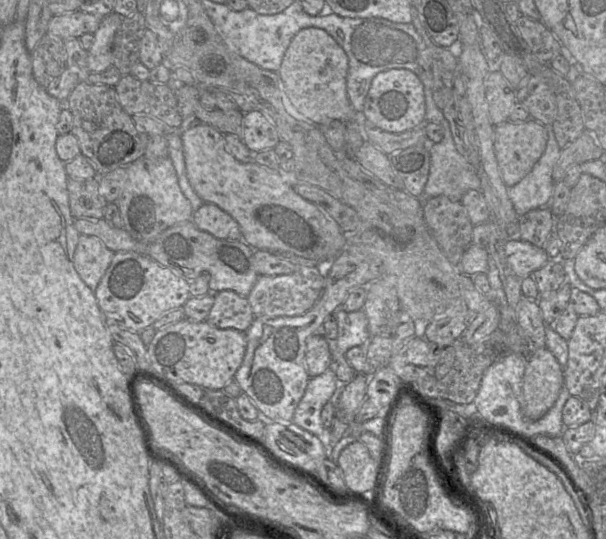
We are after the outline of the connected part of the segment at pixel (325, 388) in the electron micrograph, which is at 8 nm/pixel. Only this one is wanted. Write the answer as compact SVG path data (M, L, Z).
M330 368L321 375L311 377L295 409L292 422L320 439L326 440L326 429L321 421L321 411L338 387L338 379Z

